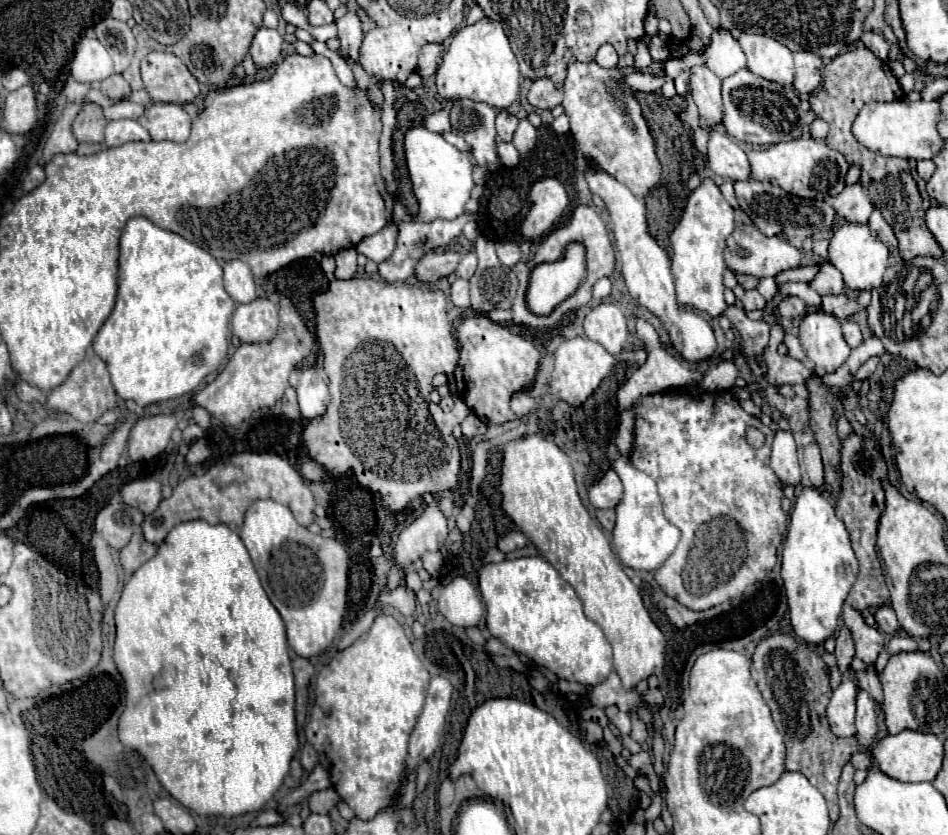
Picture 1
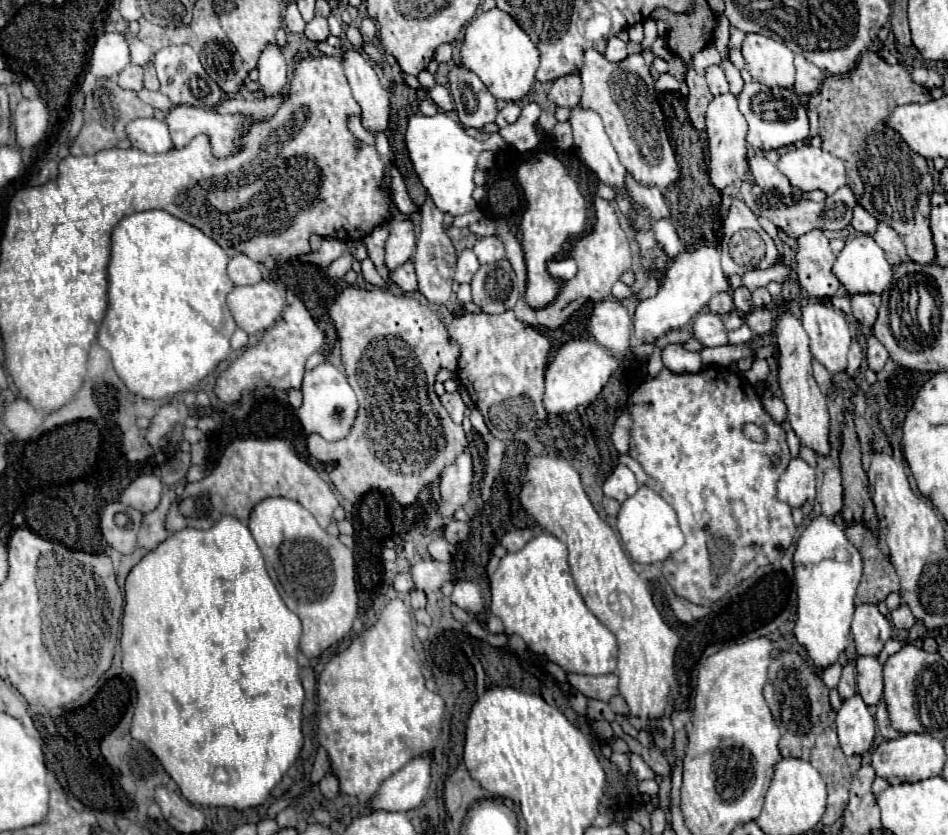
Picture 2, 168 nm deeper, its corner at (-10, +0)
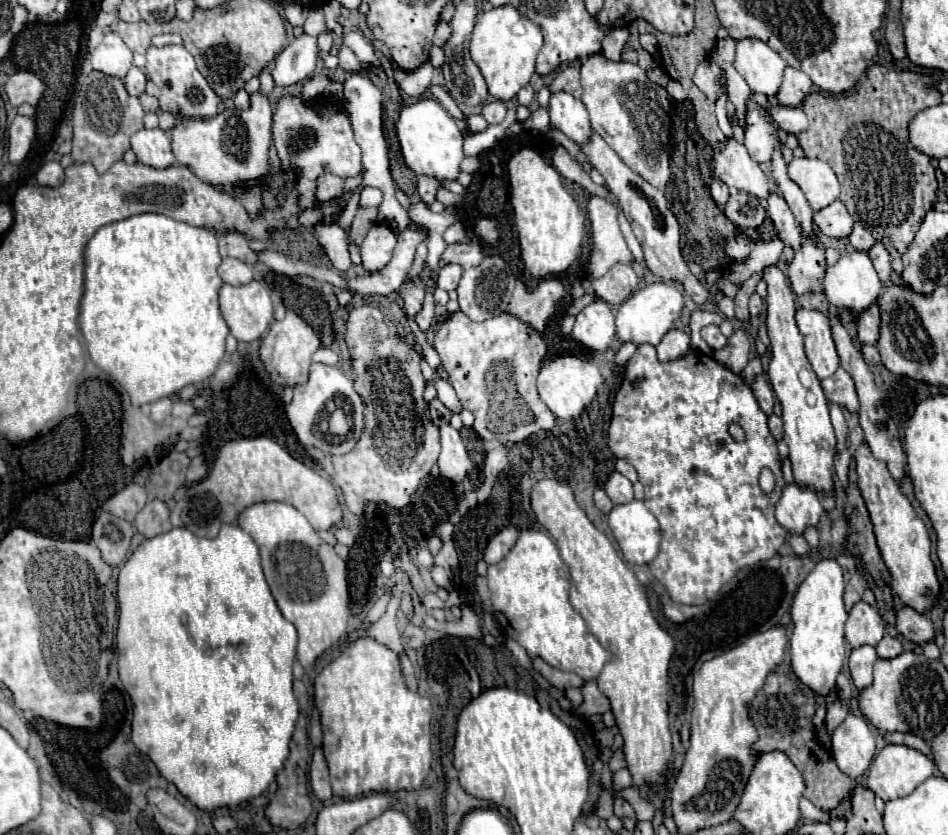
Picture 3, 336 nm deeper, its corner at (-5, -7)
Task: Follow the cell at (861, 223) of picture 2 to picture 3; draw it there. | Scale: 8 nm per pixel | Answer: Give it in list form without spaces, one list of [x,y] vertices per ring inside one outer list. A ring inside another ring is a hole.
[[[859,222],[853,226],[853,232],[849,234],[849,242],[857,248],[857,250],[869,250],[875,244],[875,238],[869,230],[865,230]]]

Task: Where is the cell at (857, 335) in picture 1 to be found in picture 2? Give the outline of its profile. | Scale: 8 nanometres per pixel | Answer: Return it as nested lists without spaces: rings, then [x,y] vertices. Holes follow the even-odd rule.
[[[854,341],[852,347],[850,347],[850,353],[848,353],[848,367],[846,367],[846,373],[850,373],[850,377],[852,377],[854,373],[858,373],[862,361],[864,361],[862,345],[860,345],[860,341]]]

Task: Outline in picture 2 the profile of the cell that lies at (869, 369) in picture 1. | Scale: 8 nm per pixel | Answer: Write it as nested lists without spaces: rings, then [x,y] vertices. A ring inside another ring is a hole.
[[[874,335],[862,337],[862,343],[866,345],[866,363],[868,363],[868,367],[878,373],[888,359],[888,351],[884,349],[884,345]]]

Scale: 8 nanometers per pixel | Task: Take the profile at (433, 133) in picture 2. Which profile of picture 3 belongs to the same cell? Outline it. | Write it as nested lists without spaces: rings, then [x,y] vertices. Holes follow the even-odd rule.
[[[421,98],[401,110],[397,122],[397,138],[401,144],[401,152],[405,164],[417,176],[433,176],[439,184],[445,180],[457,180],[461,174],[461,162],[465,158],[463,152],[463,134],[455,122],[455,118],[431,98]]]

